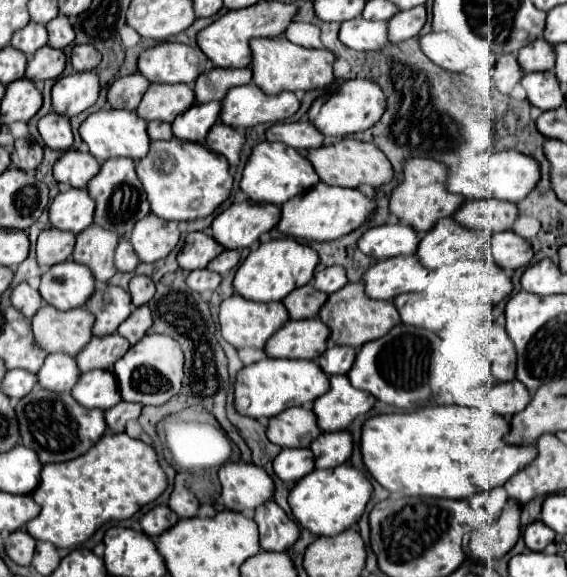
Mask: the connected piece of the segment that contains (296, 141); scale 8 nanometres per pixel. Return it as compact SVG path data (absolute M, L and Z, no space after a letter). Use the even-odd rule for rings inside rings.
M297 121L297 123L275 123L267 129L267 141L281 141L297 151L315 149L323 145L323 133L317 131L315 125L309 121Z

